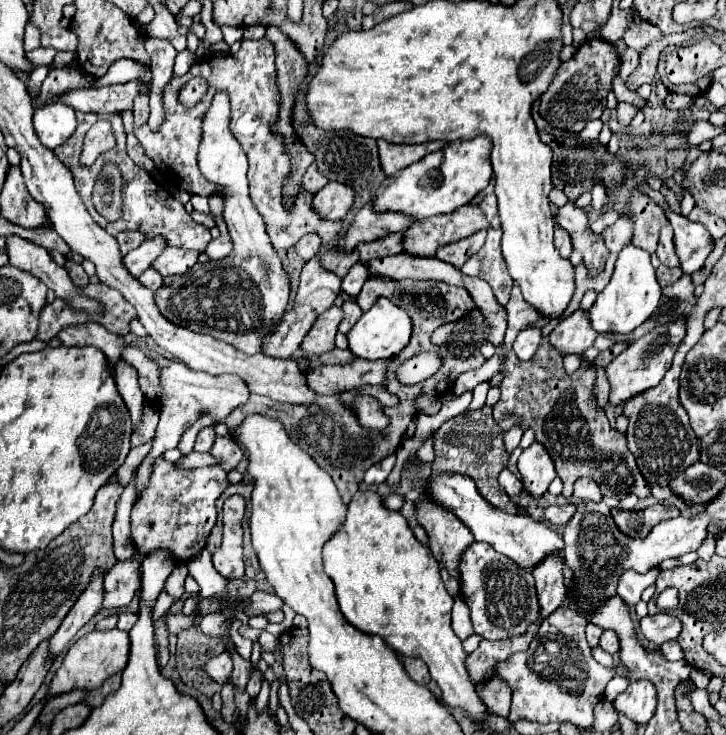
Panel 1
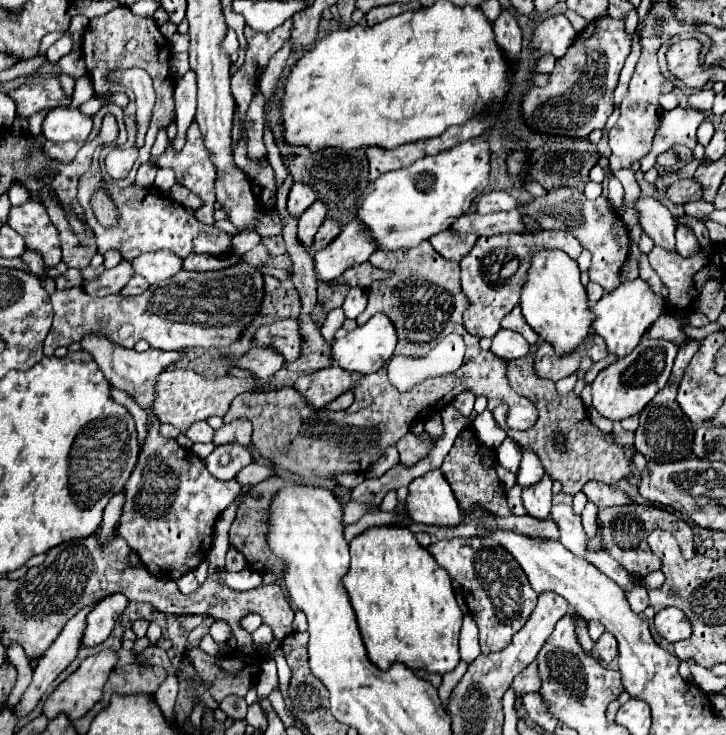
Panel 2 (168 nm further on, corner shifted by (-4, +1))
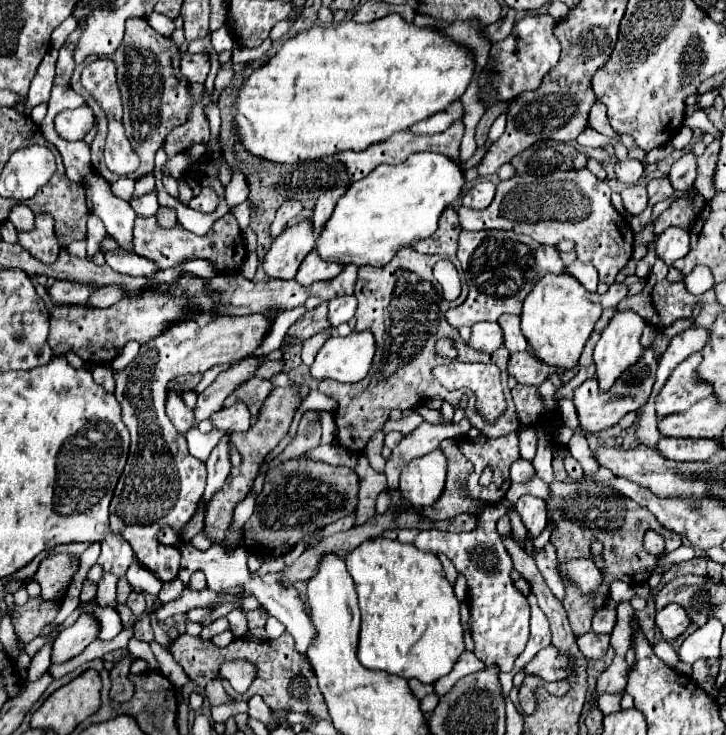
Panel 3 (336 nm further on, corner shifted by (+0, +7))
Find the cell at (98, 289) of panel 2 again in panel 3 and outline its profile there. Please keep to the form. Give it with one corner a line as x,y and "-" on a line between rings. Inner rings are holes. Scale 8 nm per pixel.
54,281
50,285
50,299
52,303
60,305
84,305
86,299
90,297
94,289
90,285
80,285
80,283
70,283
70,281

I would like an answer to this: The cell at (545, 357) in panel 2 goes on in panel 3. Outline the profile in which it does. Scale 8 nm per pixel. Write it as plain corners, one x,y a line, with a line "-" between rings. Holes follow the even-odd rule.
522,351
522,353
510,353
508,359
508,375
512,375
520,385
540,385
546,381
548,375
558,373
558,369
548,369
542,361
536,361
532,357
532,351

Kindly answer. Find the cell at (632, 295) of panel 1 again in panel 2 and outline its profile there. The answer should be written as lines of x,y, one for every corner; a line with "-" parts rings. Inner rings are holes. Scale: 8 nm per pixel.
642,277
626,281
618,285
614,291
604,293
602,299
594,307
590,307
594,313
592,329
606,341
610,353
624,357
640,343
640,337
644,335
644,331
658,319
662,305
664,305
664,299
660,299

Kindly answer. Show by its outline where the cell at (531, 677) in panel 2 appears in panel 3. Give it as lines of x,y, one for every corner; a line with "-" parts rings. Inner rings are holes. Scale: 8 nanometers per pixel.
554,645
542,649
524,669
528,675
538,675
544,681
562,681
574,673
570,657
560,653

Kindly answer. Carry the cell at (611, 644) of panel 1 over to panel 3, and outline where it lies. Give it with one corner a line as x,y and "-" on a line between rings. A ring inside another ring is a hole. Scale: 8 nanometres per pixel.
588,631
578,637
578,649
586,659
600,659
610,647
610,635
598,635

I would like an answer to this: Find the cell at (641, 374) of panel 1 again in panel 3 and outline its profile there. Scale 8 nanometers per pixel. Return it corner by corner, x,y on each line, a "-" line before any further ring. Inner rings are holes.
648,347
648,349
644,349
644,357
632,369
628,369
628,373
624,373
624,377
620,381
616,381
616,385
612,387
612,393
600,393
596,387
596,379
584,381
574,391
574,397
572,397
572,401
576,405
580,427
588,433
600,433
604,429
614,427
626,413
642,407
650,397
650,391
652,391
652,385
656,379
656,369
658,369
658,361
654,359
652,347

